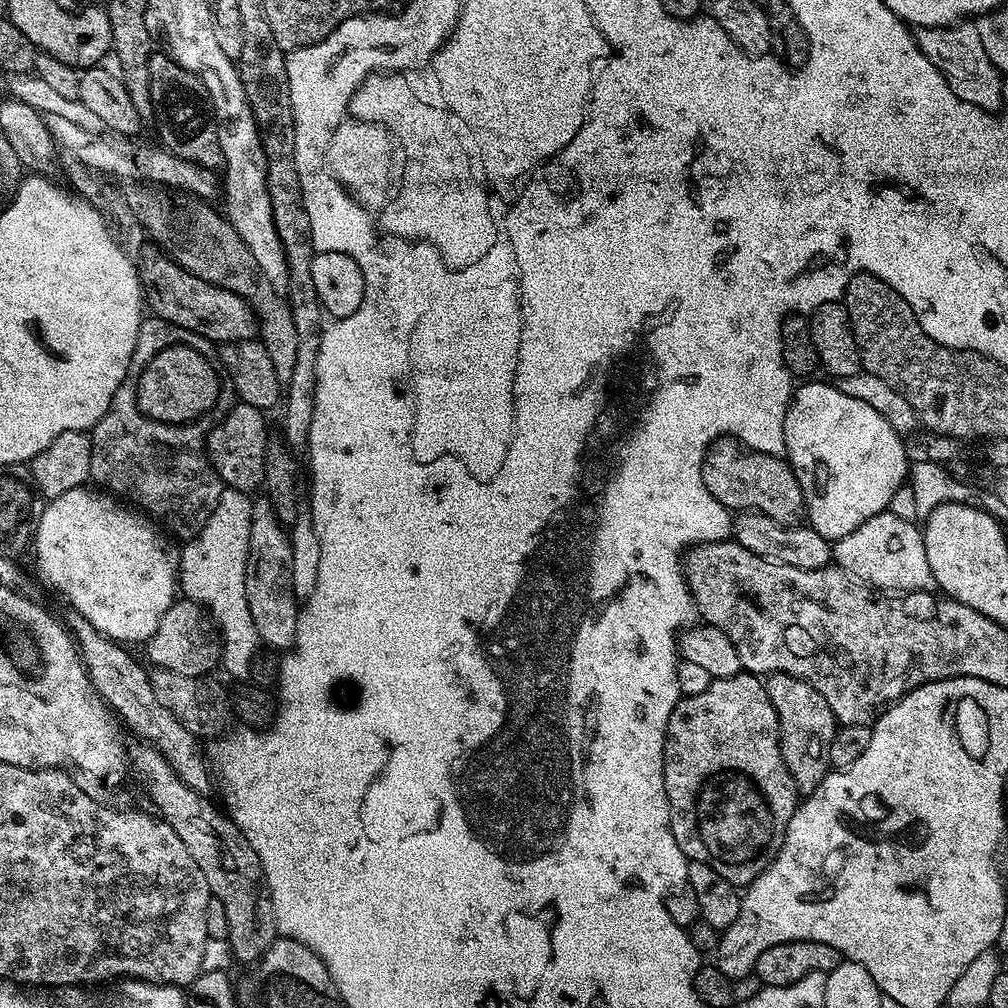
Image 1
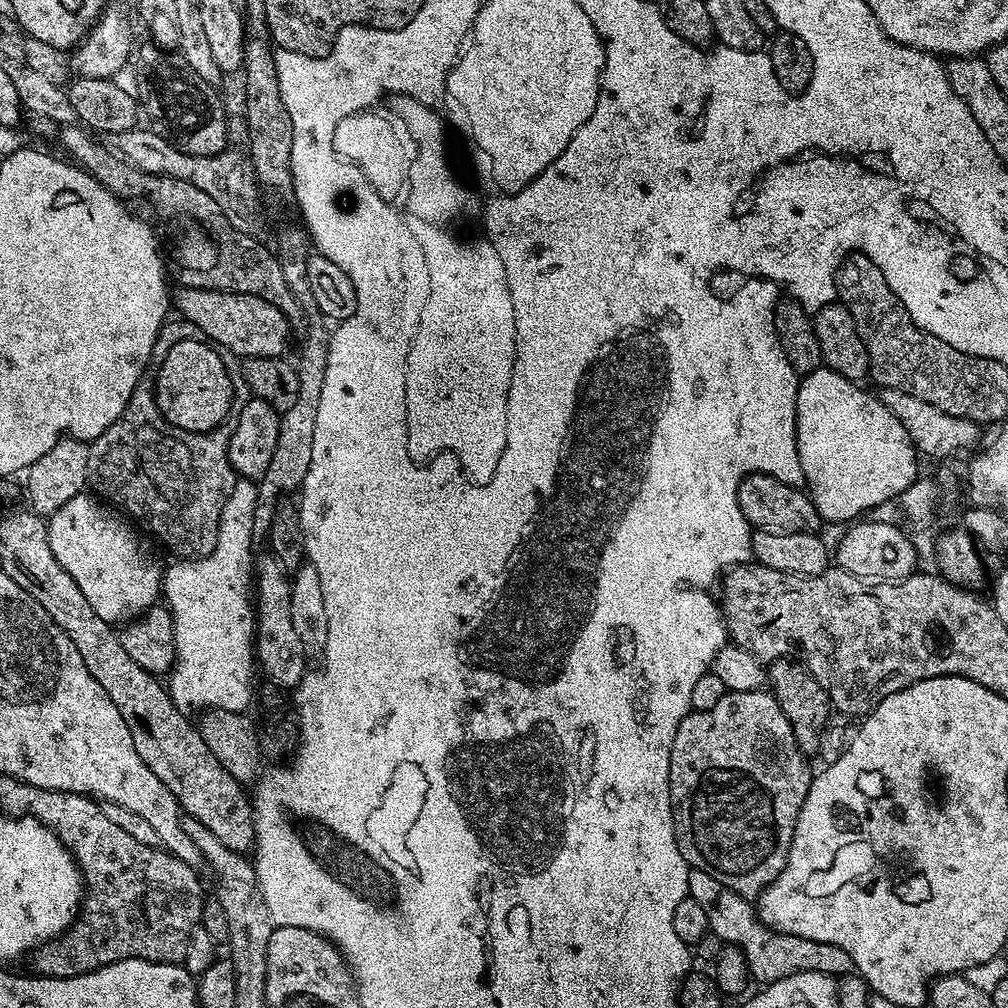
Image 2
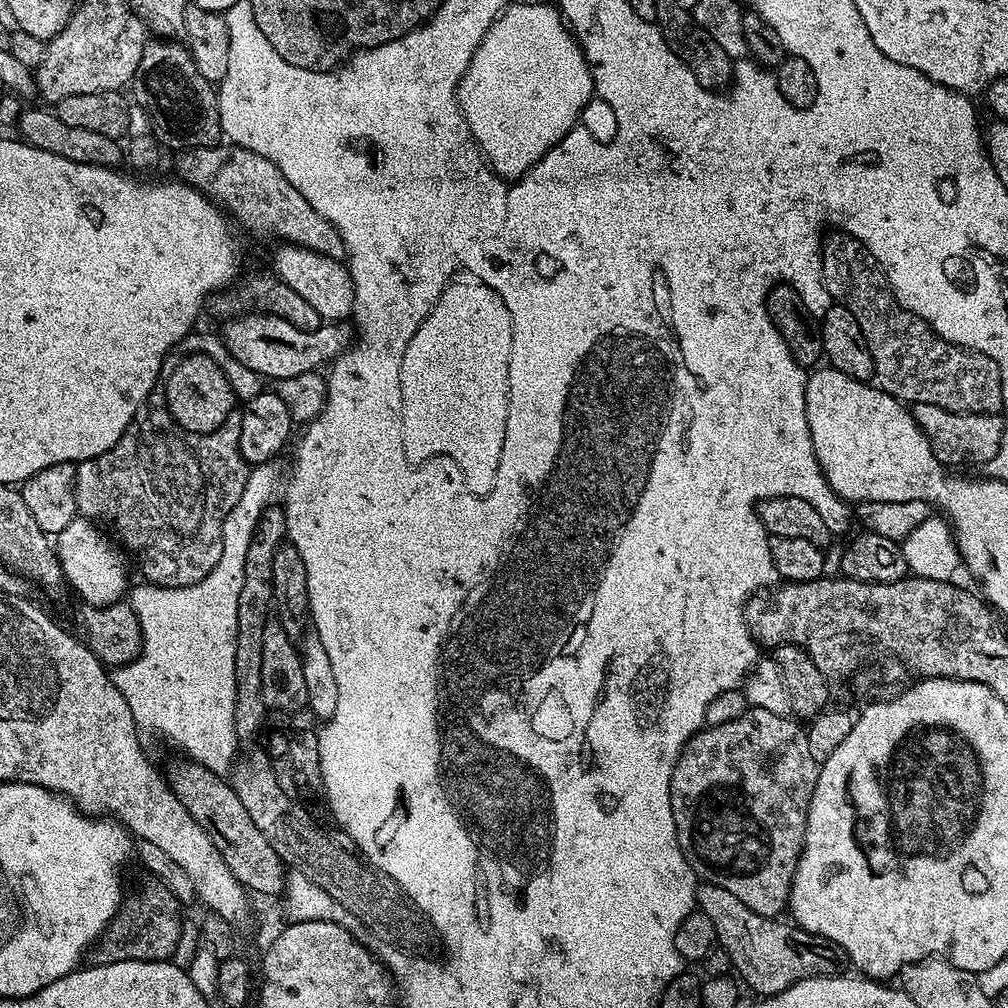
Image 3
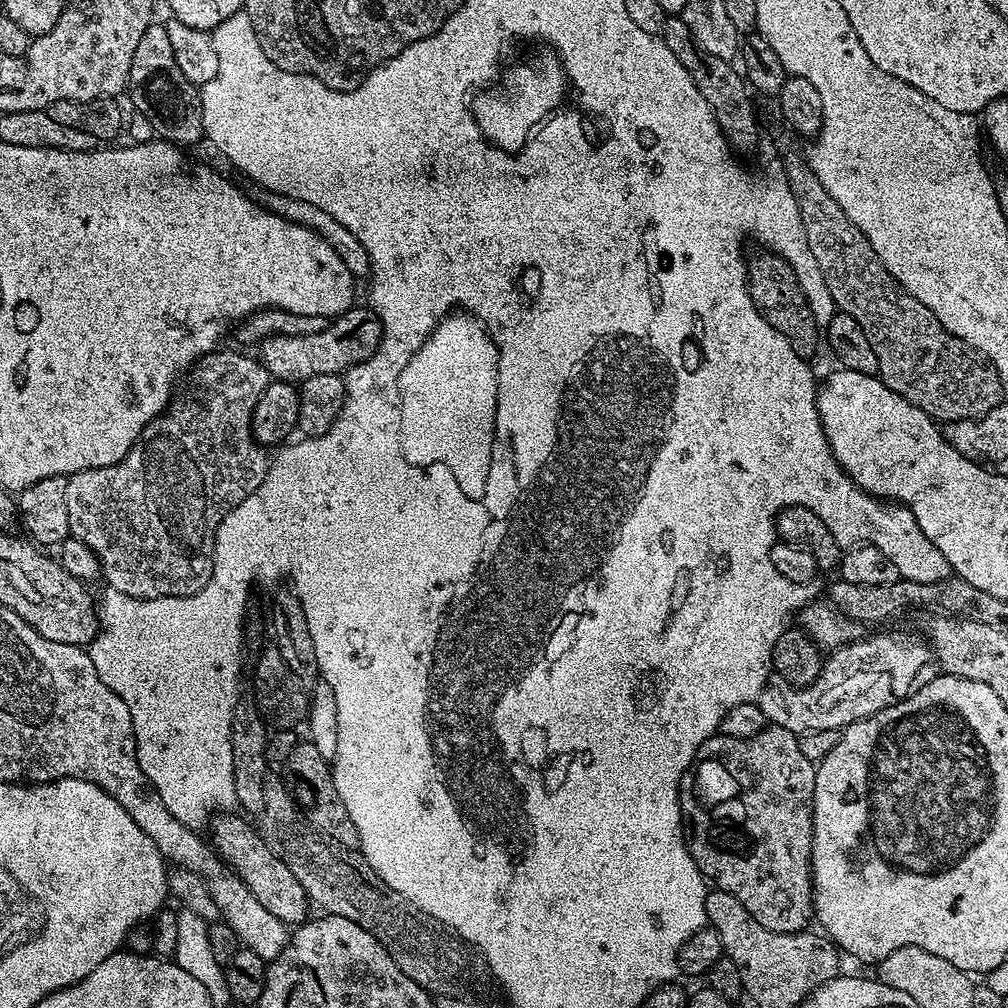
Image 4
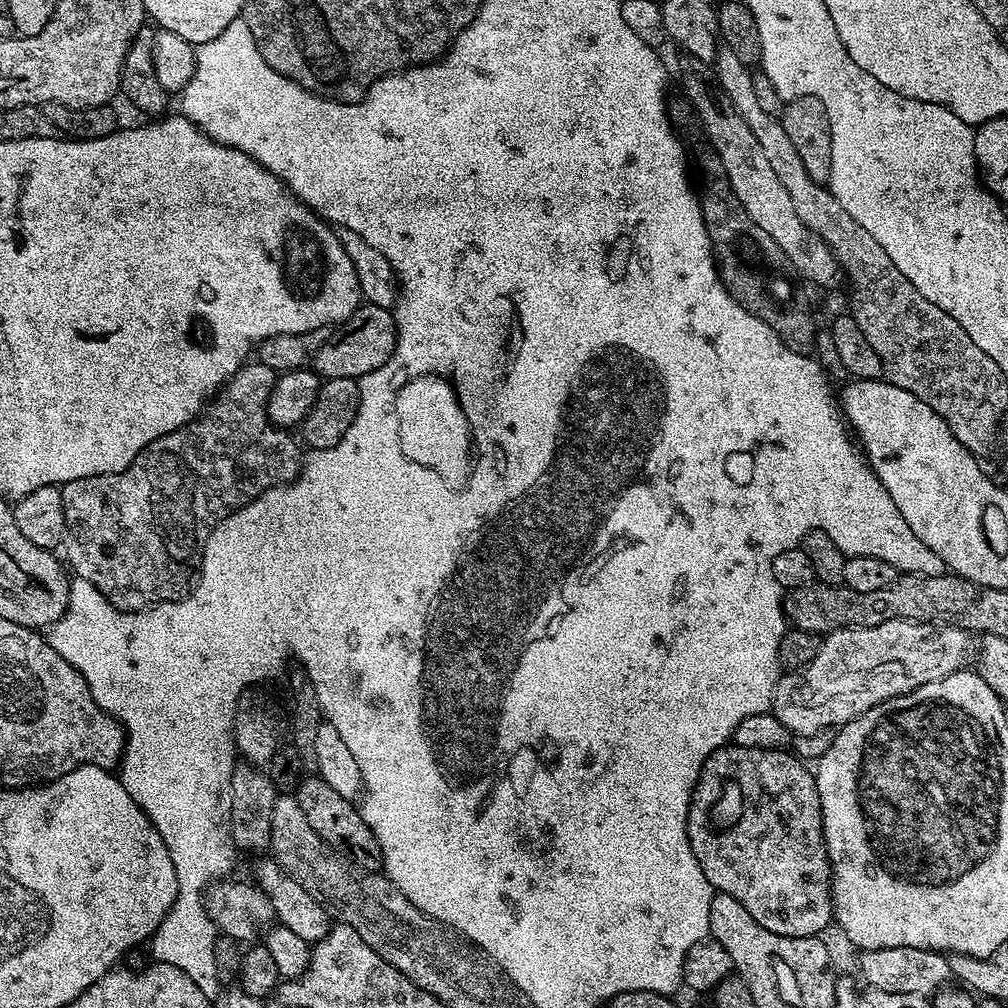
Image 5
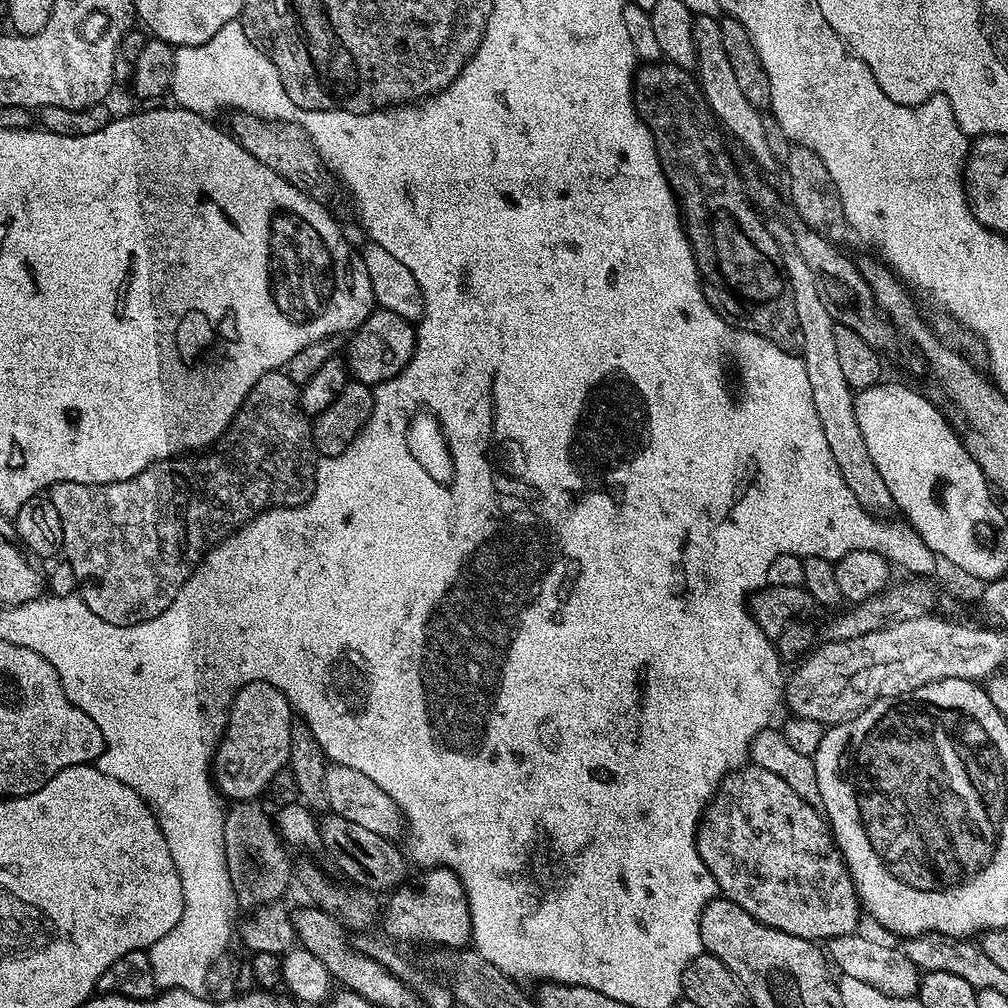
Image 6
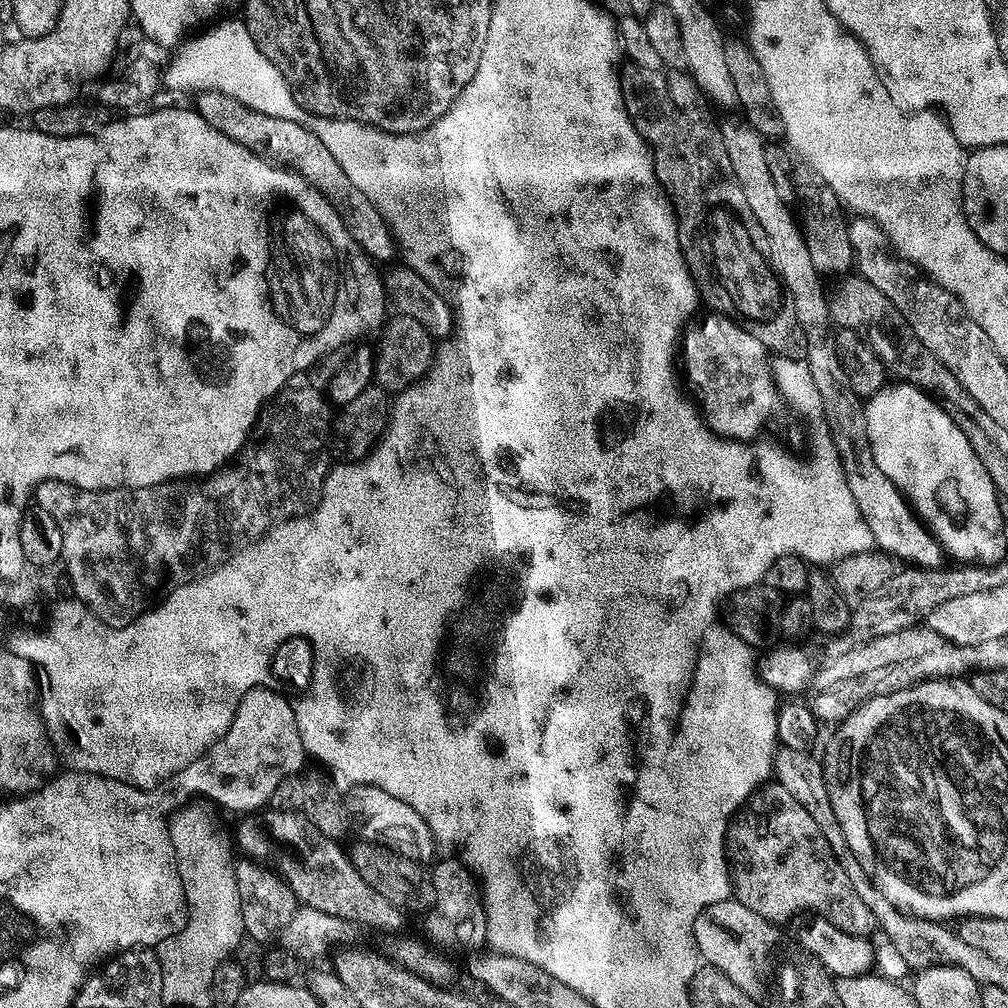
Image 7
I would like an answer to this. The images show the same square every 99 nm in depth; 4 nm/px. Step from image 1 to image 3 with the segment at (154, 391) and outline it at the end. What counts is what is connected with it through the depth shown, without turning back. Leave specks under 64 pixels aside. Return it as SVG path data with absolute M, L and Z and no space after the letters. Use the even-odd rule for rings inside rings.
M189 353L171 372L164 390L165 408L176 424L190 433L212 433L227 421L233 412L236 397L223 370L206 354Z

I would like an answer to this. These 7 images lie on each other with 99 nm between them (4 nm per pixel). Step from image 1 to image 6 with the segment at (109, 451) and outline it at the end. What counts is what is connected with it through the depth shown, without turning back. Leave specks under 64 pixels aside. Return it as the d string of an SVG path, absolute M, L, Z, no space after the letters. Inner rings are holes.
M294 379L291 384L288 384L288 388L284 388L284 384L276 384L276 380L272 380L272 384L268 384L268 388L260 392L260 404L256 404L256 412L252 412L252 400L247 397L246 402L248 408L241 406L244 412L238 410L227 432L216 441L211 450L203 454L197 456L181 454L171 460L161 460L159 464L151 464L142 474L134 478L126 478L122 482L106 482L105 484L58 482L47 489L48 499L54 502L54 510L58 510L58 518L62 518L62 556L68 559L68 564L72 567L77 582L80 583L78 595L86 606L90 606L94 614L98 614L98 618L102 618L102 622L110 622L114 626L134 626L138 622L146 622L162 614L162 610L166 610L166 606L174 602L178 590L192 576L192 572L203 560L209 548L219 544L225 536L232 535L237 528L250 523L259 512L277 506L296 508L300 504L305 504L314 494L318 475L318 453L312 437L312 420L300 409L300 388L297 381Z

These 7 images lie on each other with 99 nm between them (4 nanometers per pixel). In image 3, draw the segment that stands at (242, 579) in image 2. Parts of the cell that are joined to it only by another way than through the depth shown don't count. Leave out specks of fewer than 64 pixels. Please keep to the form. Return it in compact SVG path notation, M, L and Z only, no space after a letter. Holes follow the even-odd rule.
M240 544L228 546L228 560L218 558L214 570L196 584L185 588L161 588L148 584L144 588L133 587L130 603L140 623L140 655L128 664L119 665L114 676L120 684L122 698L130 706L137 729L152 736L165 736L202 766L221 774L229 771L234 760L234 733L232 707L236 697L234 678L234 646L238 626L238 594L242 590L242 566L246 562L246 548Z

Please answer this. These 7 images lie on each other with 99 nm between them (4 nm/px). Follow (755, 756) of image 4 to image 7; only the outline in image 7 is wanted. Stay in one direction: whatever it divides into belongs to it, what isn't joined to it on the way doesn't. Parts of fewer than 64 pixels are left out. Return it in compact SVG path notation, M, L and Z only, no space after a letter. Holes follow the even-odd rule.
M772 782L761 787L748 801L742 814L735 817L728 830L726 851L730 861L734 899L742 902L742 906L750 906L754 914L781 922L787 918L788 912L809 908L812 914L838 926L838 930L846 930L846 934L868 938L871 932L877 931L874 914L870 914L862 898L854 894L854 886L850 886L846 879L846 870L838 866L838 858L834 858L834 850L830 850L830 842L822 838L822 830L818 830L814 818L810 818L806 809L792 797L790 790L780 784Z

